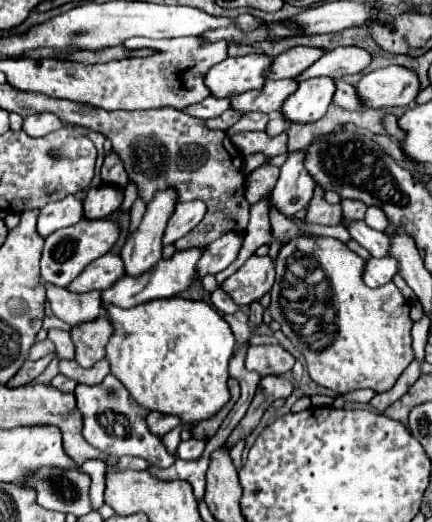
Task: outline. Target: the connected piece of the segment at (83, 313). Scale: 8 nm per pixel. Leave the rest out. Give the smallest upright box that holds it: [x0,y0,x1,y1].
[46,284,102,328]

